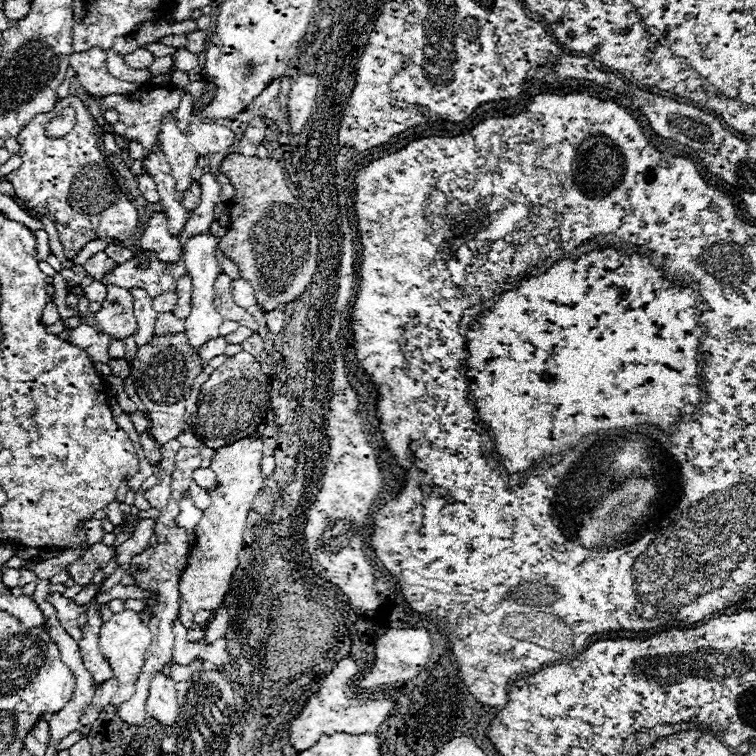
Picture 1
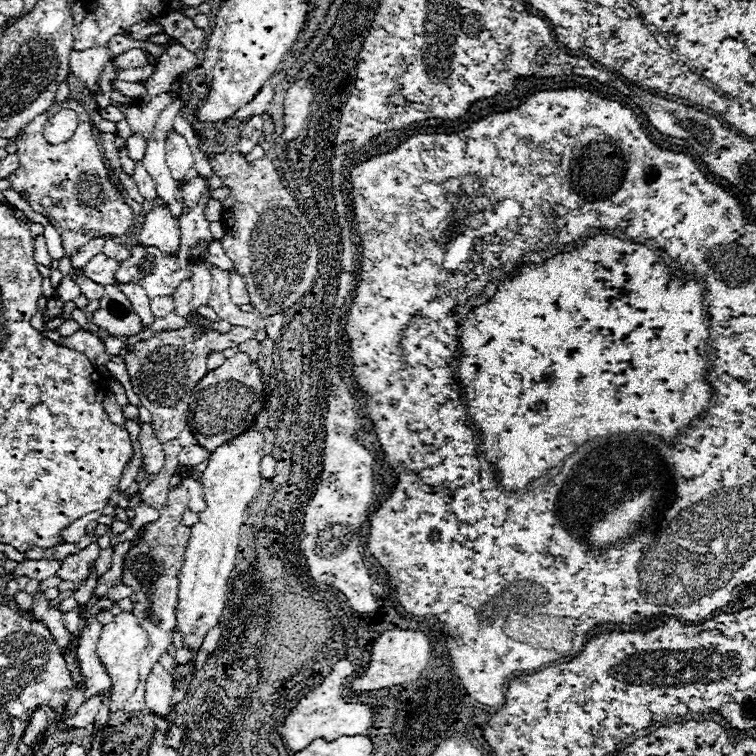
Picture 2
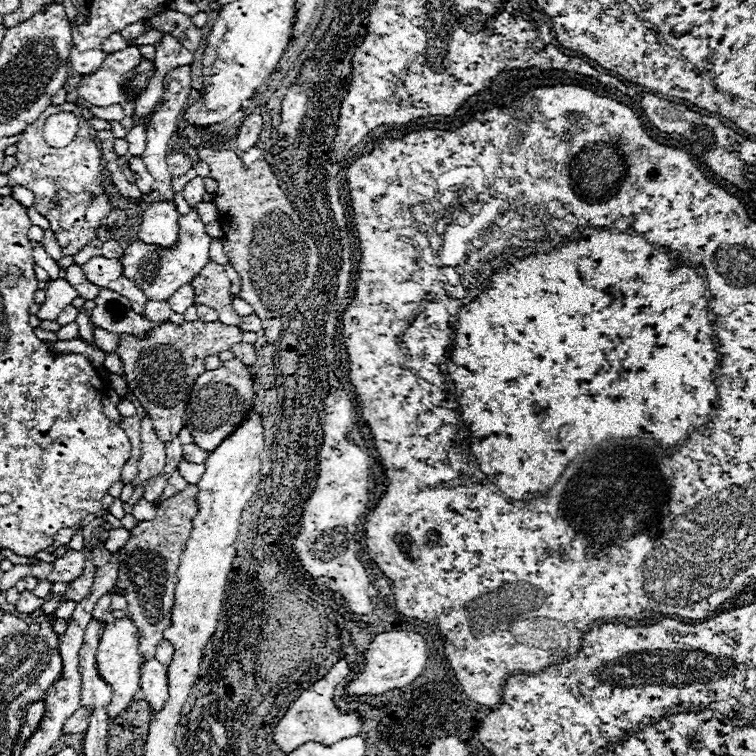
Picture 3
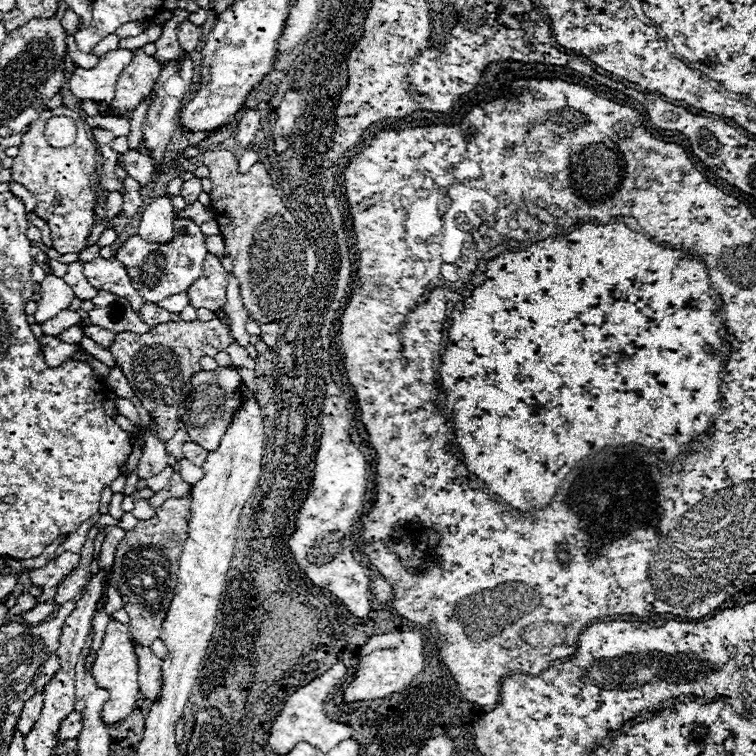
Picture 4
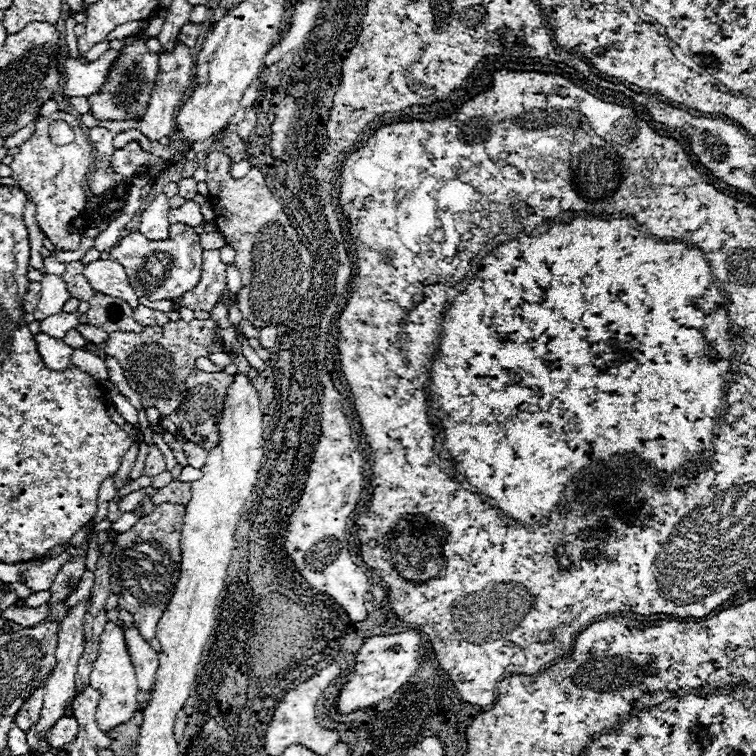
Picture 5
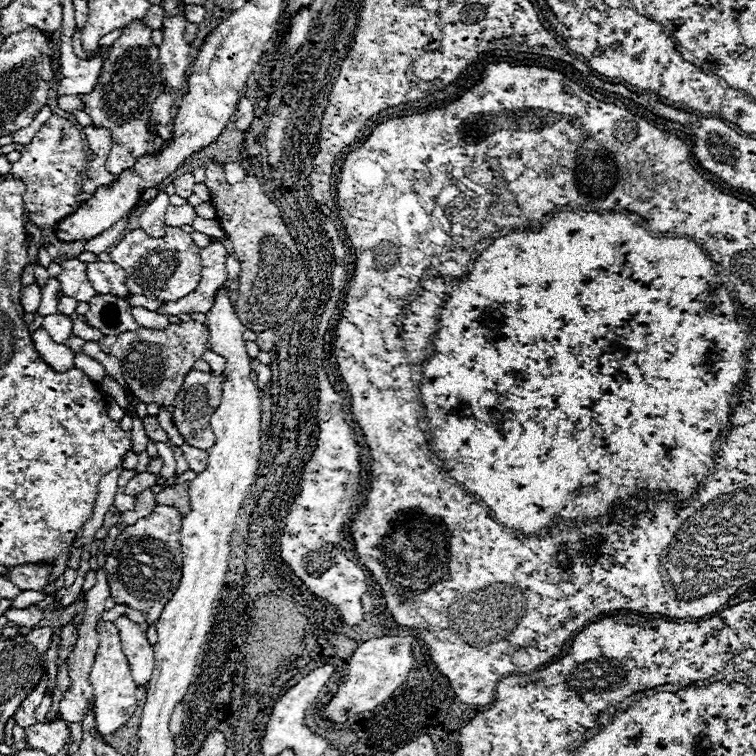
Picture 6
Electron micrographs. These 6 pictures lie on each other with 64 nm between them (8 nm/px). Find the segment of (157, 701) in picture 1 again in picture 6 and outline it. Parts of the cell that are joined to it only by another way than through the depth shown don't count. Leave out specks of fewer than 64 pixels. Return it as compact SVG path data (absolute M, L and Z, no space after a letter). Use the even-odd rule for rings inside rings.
M120 616L114 620L114 626L120 628L120 638L122 638L122 648L126 652L126 658L130 662L132 676L136 684L142 688L150 682L156 660L154 660L154 650L146 640L146 634L142 628L134 622L130 622L126 616Z

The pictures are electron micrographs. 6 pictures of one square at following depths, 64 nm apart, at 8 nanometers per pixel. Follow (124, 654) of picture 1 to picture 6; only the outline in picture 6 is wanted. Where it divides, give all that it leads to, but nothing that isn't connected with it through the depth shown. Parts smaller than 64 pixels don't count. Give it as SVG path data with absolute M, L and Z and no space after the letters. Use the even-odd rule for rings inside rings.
M100 622L98 640L100 640L100 648L98 648L98 656L94 660L92 672L90 672L90 684L94 686L94 698L96 698L96 702L94 702L96 728L98 728L98 732L102 732L102 736L108 736L132 718L132 714L136 710L138 686L132 678L130 664L124 656L118 628L112 622Z

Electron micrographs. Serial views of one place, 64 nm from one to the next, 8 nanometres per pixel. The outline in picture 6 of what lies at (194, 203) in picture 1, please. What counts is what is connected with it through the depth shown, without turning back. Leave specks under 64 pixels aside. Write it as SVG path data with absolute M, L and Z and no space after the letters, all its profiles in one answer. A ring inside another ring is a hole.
M182 174L180 178L176 178L176 180L174 180L176 194L178 194L178 196L182 196L182 198L192 196L192 194L194 194L194 184L196 184L196 180L194 180L194 176L192 176L192 174Z

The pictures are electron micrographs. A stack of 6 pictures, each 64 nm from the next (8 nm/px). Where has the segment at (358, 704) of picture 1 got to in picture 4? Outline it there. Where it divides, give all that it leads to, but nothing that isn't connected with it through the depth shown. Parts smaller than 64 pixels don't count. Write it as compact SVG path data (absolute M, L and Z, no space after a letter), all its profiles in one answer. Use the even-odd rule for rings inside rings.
M336 662L322 676L318 676L316 680L312 680L310 684L306 684L304 688L300 688L288 696L282 712L276 716L276 722L272 724L270 738L268 738L268 744L276 754L290 752L290 748L294 748L294 744L298 744L298 742L308 742L308 744L320 748L322 752L328 752L338 742L348 740L352 736L352 726L348 722L336 722L326 714L326 696L344 674L346 674L346 666L342 662Z

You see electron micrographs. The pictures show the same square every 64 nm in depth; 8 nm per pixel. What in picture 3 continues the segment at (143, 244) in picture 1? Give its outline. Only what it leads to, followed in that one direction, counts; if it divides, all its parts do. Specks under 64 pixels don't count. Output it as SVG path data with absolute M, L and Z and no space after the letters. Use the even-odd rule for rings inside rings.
M154 202L142 216L138 238L146 244L172 248L178 240L178 212L170 202Z

